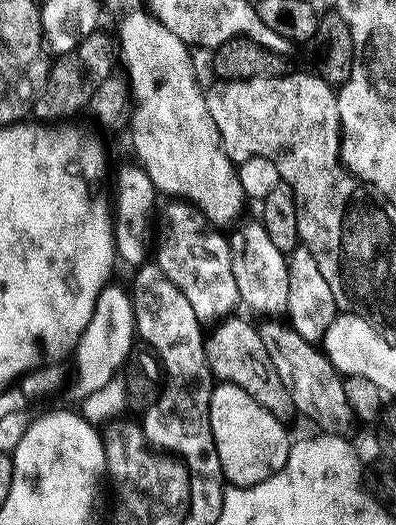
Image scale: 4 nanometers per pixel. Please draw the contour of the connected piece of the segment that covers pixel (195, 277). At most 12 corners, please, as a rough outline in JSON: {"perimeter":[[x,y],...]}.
{"perimeter":[[176,198],[159,213],[154,263],[201,322],[240,304],[233,249]]}

